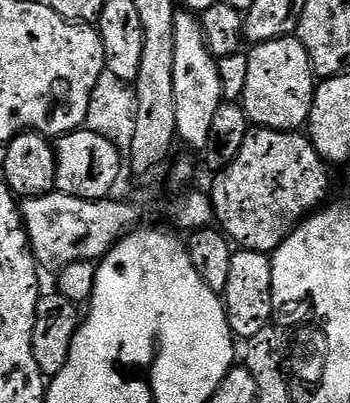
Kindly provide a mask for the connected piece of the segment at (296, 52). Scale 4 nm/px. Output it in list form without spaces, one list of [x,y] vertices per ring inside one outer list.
[[[295,35],[279,37],[261,45],[252,45],[246,67],[246,87],[242,104],[249,122],[262,129],[300,131],[307,126],[314,103],[317,78],[312,72],[310,55]]]

